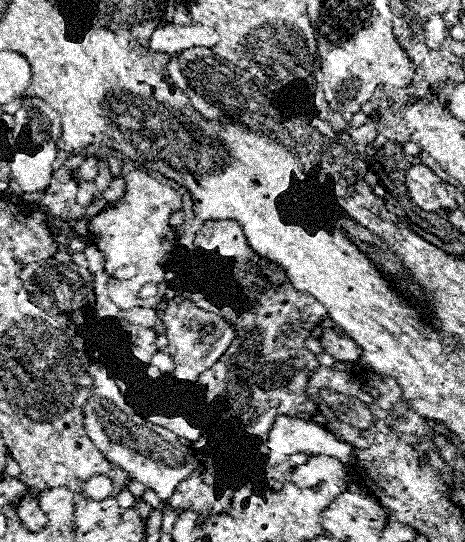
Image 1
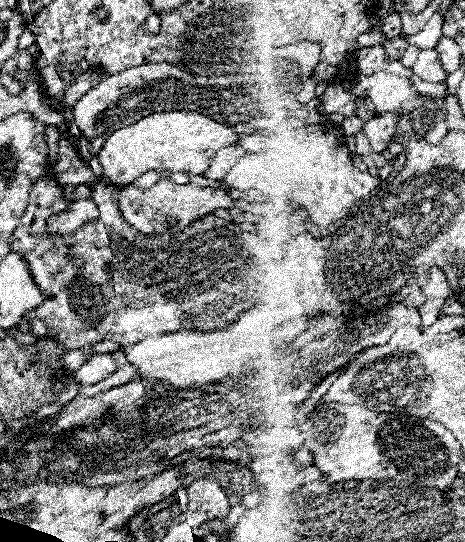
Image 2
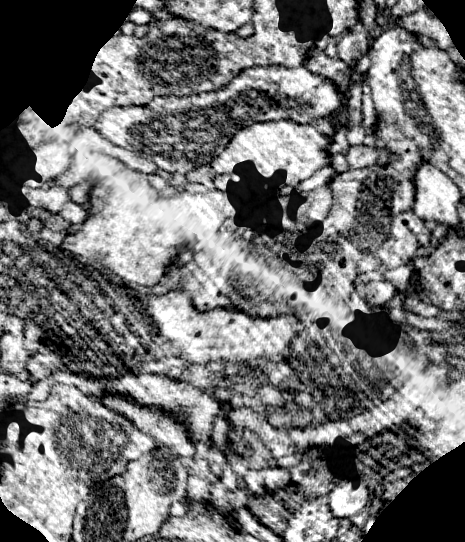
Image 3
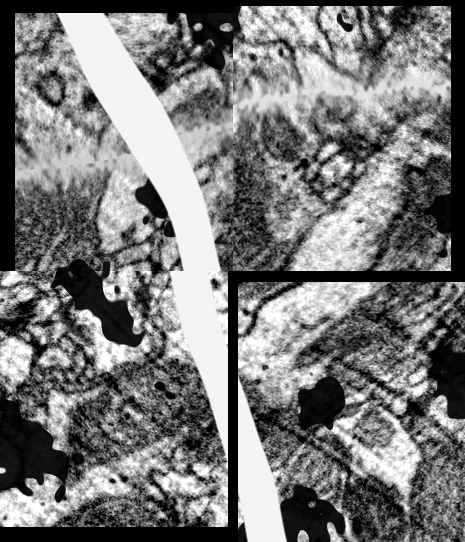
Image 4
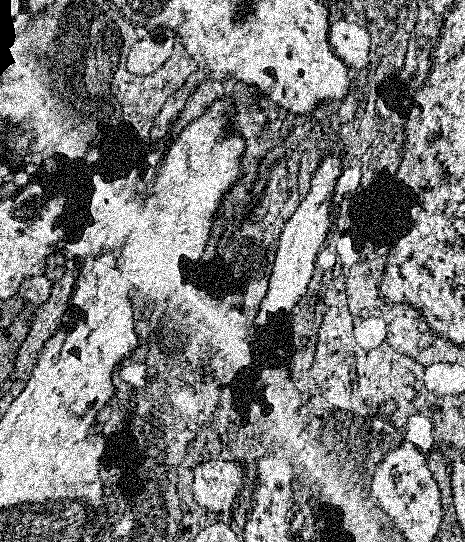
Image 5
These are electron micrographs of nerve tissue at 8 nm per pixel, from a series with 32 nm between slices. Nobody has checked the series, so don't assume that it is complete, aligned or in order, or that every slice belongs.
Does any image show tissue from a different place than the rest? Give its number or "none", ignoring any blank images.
5

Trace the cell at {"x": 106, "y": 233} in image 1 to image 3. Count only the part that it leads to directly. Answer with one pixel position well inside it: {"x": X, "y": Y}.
{"x": 145, "y": 223}

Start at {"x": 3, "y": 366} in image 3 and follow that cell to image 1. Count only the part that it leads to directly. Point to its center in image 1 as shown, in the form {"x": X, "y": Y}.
{"x": 174, "y": 40}

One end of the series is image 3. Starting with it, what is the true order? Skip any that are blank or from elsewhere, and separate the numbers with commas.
3, 2, 4, 1

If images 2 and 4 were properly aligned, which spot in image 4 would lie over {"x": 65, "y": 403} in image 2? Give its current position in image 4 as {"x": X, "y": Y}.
{"x": 374, "y": 150}

